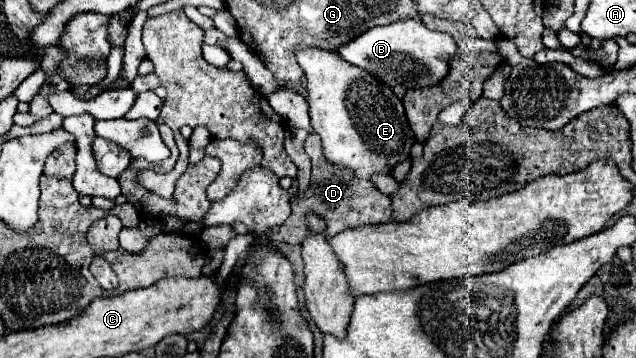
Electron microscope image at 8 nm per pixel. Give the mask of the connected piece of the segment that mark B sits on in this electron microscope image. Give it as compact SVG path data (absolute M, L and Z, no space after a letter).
M399 20L389 26L377 26L341 46L339 56L349 64L371 72L375 78L385 82L387 86L405 86L407 90L421 86L435 86L449 74L449 60L457 52L455 40L445 32L429 30L419 20Z

